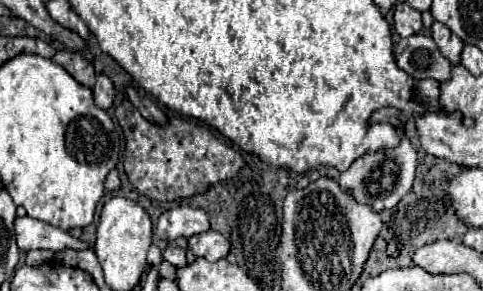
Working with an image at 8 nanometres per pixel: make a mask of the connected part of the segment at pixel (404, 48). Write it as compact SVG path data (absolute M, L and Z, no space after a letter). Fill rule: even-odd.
M414 34L410 38L400 38L394 56L398 66L416 80L434 78L440 82L450 80L450 60L446 60L434 40L426 34Z

